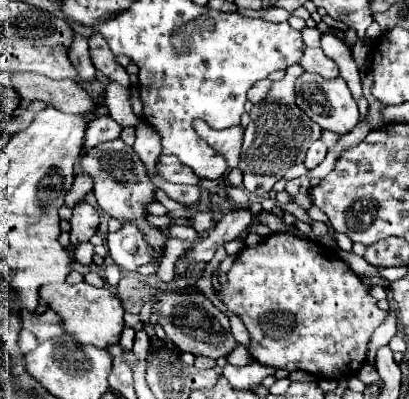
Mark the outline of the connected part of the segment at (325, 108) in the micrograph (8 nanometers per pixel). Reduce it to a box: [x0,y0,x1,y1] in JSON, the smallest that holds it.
[296,72,360,134]

